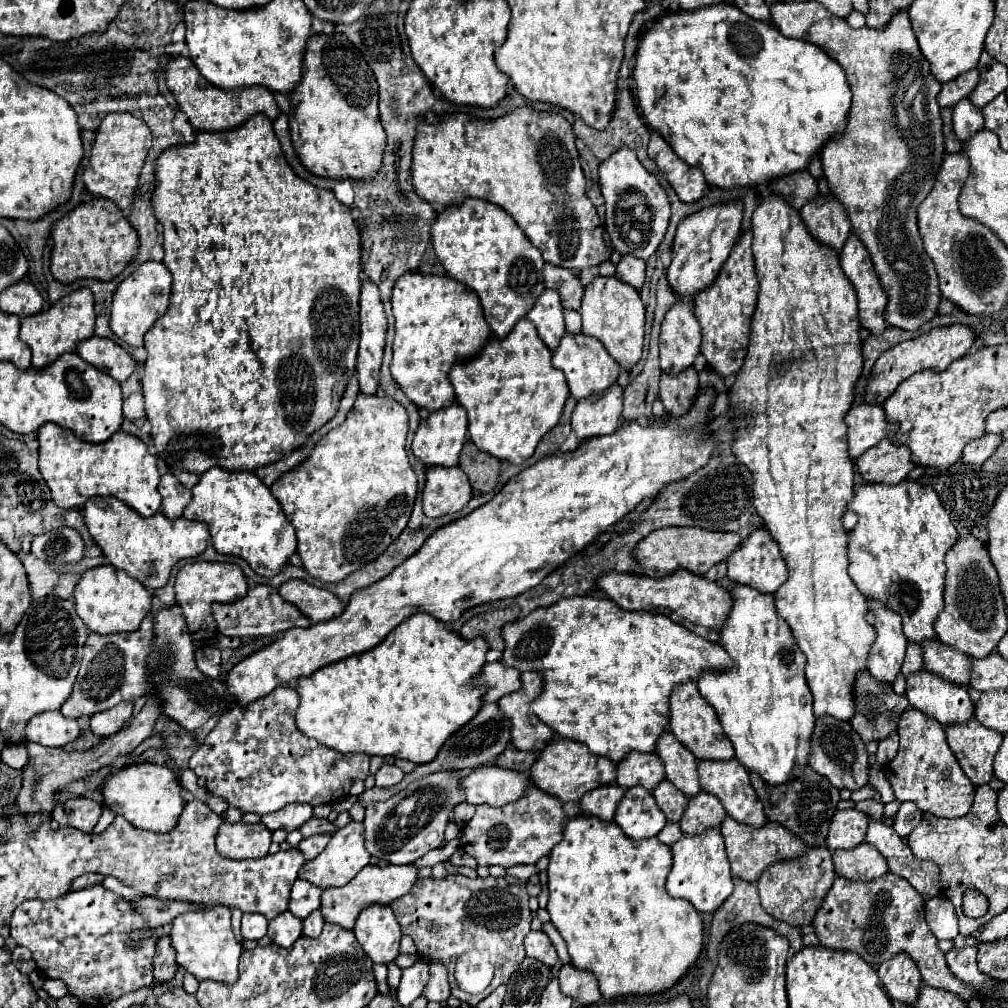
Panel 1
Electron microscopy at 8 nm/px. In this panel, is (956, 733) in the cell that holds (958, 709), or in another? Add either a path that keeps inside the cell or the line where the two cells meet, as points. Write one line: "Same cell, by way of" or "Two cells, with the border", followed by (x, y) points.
Two cells, with the border (944, 725), (954, 723), (965, 723), (974, 717)

